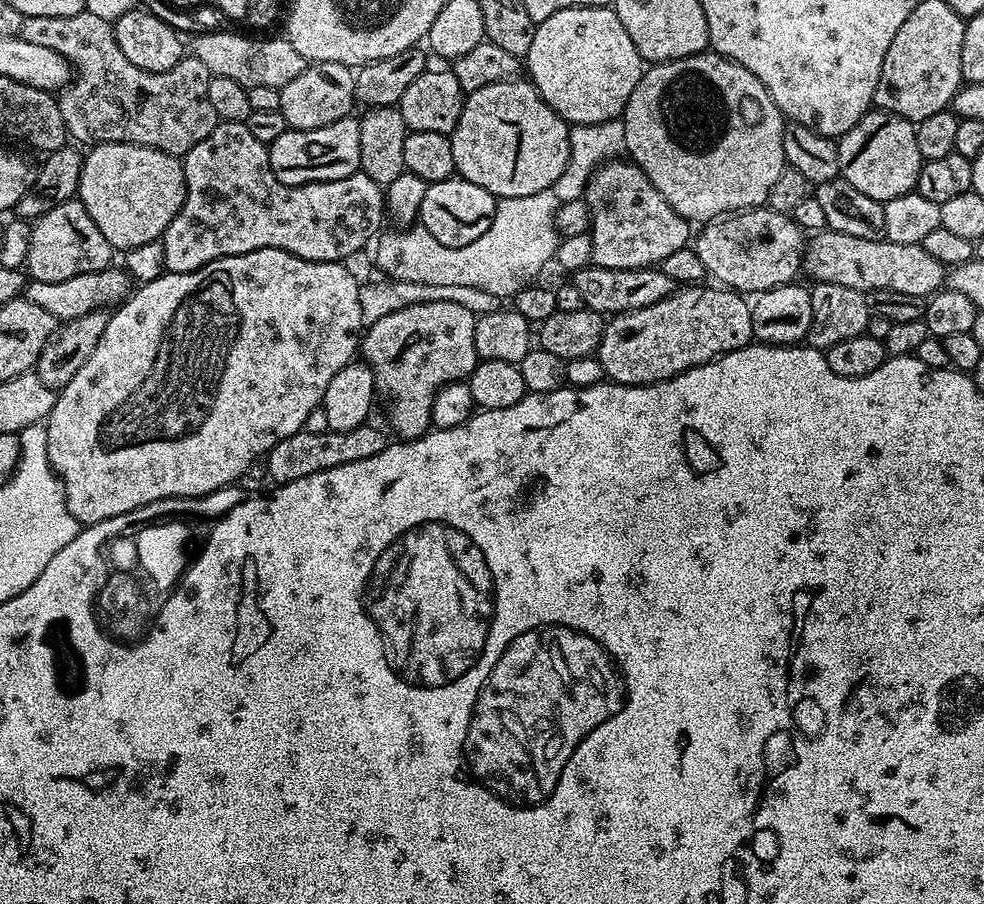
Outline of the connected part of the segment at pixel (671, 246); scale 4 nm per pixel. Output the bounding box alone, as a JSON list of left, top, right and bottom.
[582,159,689,270]

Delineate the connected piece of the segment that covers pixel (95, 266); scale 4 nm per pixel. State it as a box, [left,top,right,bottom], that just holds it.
[26,198,114,282]

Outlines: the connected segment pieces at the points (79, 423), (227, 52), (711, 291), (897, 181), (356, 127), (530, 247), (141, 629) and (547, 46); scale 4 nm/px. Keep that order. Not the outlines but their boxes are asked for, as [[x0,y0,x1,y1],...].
[[46,248,365,526],[190,32,306,89],[598,286,753,384],[838,110,922,202],[268,115,360,186],[374,190,558,298],[92,570,163,648],[526,8,646,125]]

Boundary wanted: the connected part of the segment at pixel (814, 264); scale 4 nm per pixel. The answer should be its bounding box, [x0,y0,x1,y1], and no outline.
[802,230,946,298]

